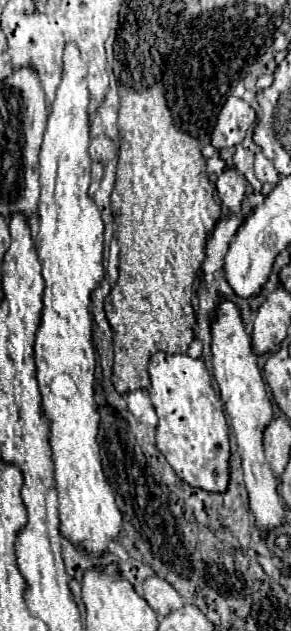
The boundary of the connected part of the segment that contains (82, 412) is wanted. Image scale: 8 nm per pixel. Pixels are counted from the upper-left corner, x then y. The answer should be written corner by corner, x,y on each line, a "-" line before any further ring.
73,42
65,44
63,50
63,76
57,88
55,100
51,104
51,114
47,130
43,136
43,146
39,154
41,170
41,198
39,198
39,234
37,234
37,254
43,266
43,312
41,324
35,340
35,364
37,380
43,396
43,412
51,420
51,448
55,462
55,486
59,492
59,520
61,534
73,544
81,544
87,552
103,554
109,542
121,530
121,512
115,504
115,496
103,476
97,430
99,412
93,400
93,372
95,372
95,348
91,340
93,316
89,314
91,292
101,284
105,276
103,268
103,220
97,204
89,196
91,166
89,156
89,90
87,90
87,66
81,60
79,48

